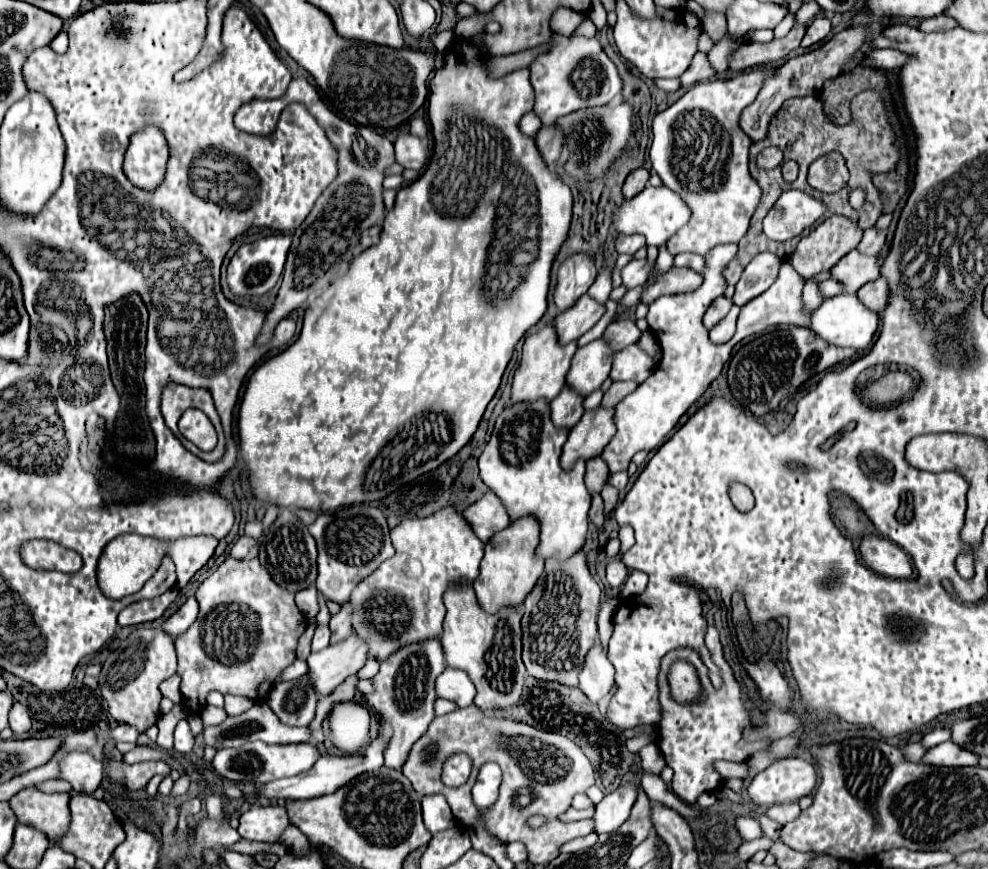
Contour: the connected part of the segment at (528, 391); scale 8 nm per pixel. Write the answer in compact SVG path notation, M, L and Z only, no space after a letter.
M553 322L545 324L535 334L527 336L523 344L523 352L521 352L521 364L515 370L511 400L513 402L535 402L537 398L545 398L547 402L551 402L557 396L557 392L561 392L561 388L565 386L565 374L569 372L569 362L575 350L577 350L575 342L569 342L565 346L559 344Z

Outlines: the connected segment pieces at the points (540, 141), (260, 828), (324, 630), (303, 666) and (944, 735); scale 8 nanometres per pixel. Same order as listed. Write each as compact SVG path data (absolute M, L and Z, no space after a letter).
M545 126L535 136L535 144L537 144L539 154L543 156L545 164L551 166L559 158L559 154L561 154L563 138L561 138L561 132L555 126Z
M281 804L277 806L251 806L239 818L239 834L245 840L277 842L279 834L289 824L287 812Z
M317 626L315 636L313 636L311 650L313 650L313 652L319 652L319 650L327 648L329 642L331 642L331 630L329 630L329 626Z
M297 658L285 672L283 672L283 680L293 680L293 678L301 678L303 674L307 674L307 662Z
M935 728L929 734L925 734L921 742L923 742L925 748L933 748L933 746L937 746L937 744L949 740L949 738L951 738L951 730L949 728Z

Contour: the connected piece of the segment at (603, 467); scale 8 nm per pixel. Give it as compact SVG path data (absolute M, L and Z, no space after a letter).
M597 456L597 458L591 458L589 462L587 462L587 474L585 474L585 484L587 484L587 488L593 492L593 490L601 490L601 486L605 484L605 478L607 478L607 474L609 474L609 468L607 468L607 464L603 462L603 458L601 456Z

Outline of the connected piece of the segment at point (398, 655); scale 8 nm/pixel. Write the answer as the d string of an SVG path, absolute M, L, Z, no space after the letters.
M439 638L407 644L381 660L379 672L371 678L373 692L367 694L367 704L381 716L383 724L391 730L389 744L385 748L385 766L401 768L413 742L421 738L435 718L433 704L437 700L435 680L445 670L445 652Z

